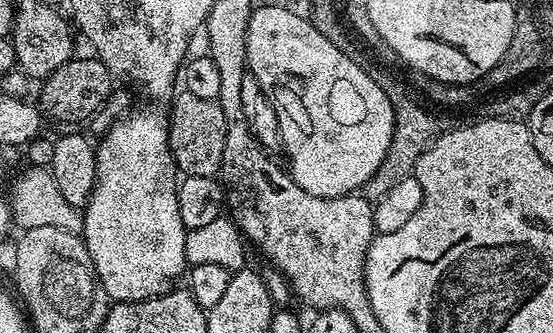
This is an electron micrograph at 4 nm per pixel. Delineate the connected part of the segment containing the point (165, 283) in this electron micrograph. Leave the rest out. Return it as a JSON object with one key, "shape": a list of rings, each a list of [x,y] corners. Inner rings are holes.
{"shape":[[[146,106],[143,110],[134,110],[127,118],[122,118],[102,139],[97,139],[96,149],[96,180],[92,188],[92,196],[87,200],[82,210],[81,239],[92,256],[93,266],[97,270],[101,291],[111,297],[111,301],[117,302],[143,302],[150,298],[158,298],[169,293],[179,282],[178,278],[185,273],[188,263],[185,256],[186,225],[180,220],[180,204],[178,203],[178,184],[180,171],[174,163],[172,148],[170,147],[170,123],[165,109],[158,106]]]}

